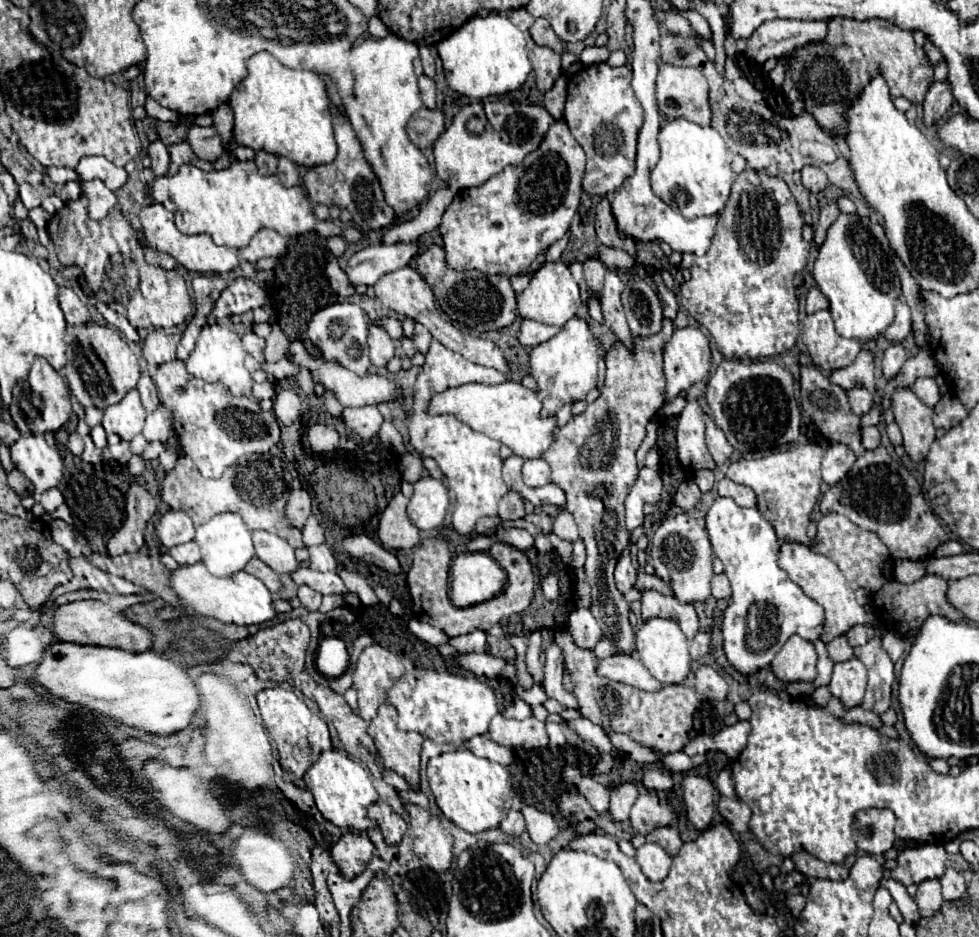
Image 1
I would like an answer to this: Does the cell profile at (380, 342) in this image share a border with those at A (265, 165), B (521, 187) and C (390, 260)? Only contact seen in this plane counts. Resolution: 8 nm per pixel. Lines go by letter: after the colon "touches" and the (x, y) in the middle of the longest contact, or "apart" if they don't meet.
A: apart
B: apart
C: apart

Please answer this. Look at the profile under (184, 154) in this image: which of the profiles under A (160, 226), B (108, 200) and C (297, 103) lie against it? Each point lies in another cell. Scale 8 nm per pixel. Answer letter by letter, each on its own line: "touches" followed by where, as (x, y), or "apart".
A: apart
B: apart
C: apart

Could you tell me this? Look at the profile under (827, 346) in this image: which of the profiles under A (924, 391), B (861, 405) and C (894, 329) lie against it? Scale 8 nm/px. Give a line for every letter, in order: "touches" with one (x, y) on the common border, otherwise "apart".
A: apart
B: apart
C: apart

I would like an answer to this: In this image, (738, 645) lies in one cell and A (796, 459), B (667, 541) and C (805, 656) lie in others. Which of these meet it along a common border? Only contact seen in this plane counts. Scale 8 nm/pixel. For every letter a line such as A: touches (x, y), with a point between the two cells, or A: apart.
A: touches (769, 523)
B: touches (708, 538)
C: touches (786, 641)

